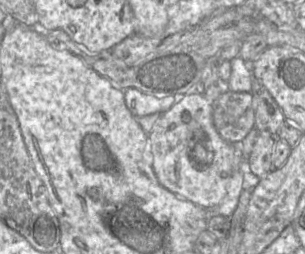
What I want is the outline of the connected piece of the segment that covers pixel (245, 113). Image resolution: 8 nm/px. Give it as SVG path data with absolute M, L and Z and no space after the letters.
M225 90L213 103L212 117L216 130L224 140L241 142L255 127L251 92Z

